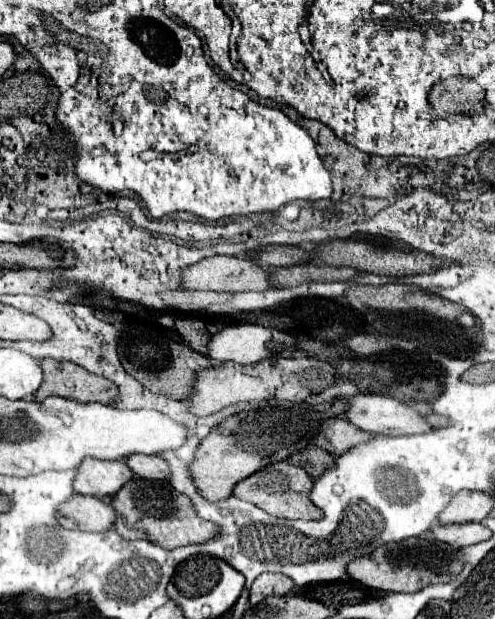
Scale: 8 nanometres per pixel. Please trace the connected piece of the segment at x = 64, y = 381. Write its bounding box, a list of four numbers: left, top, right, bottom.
[35,358,117,404]

